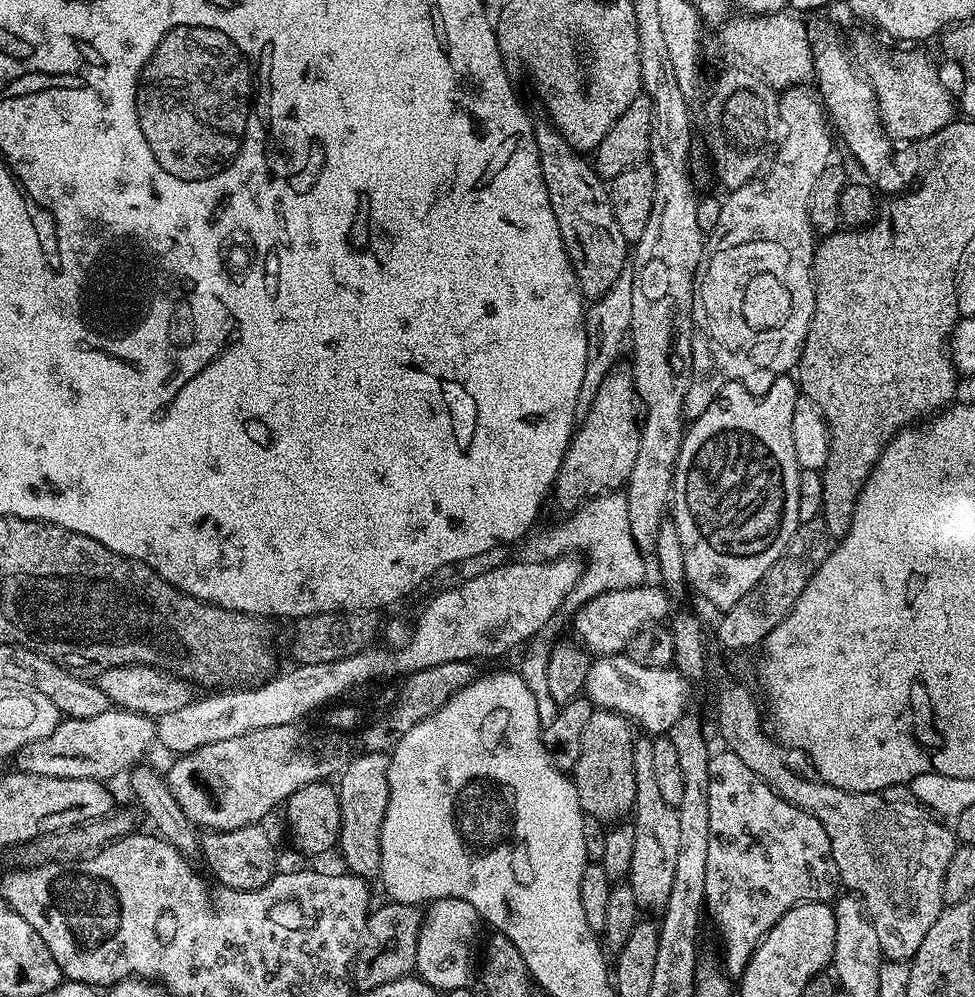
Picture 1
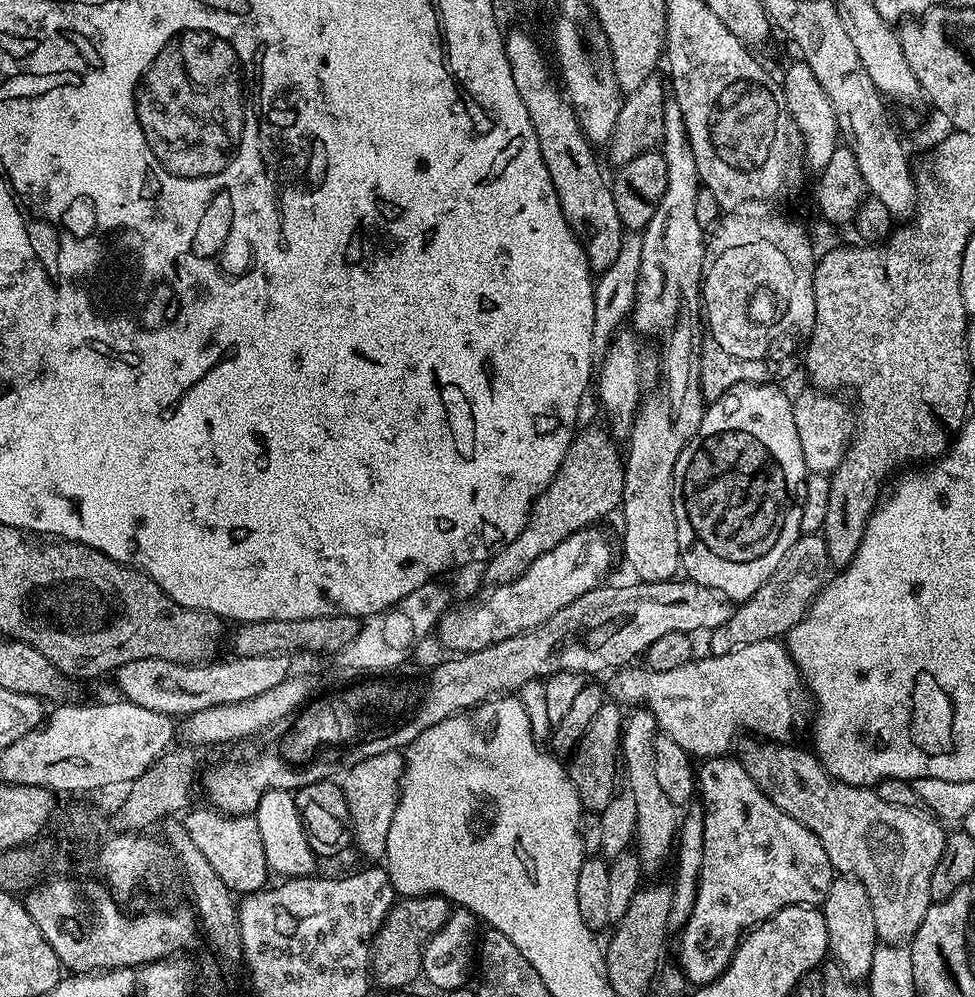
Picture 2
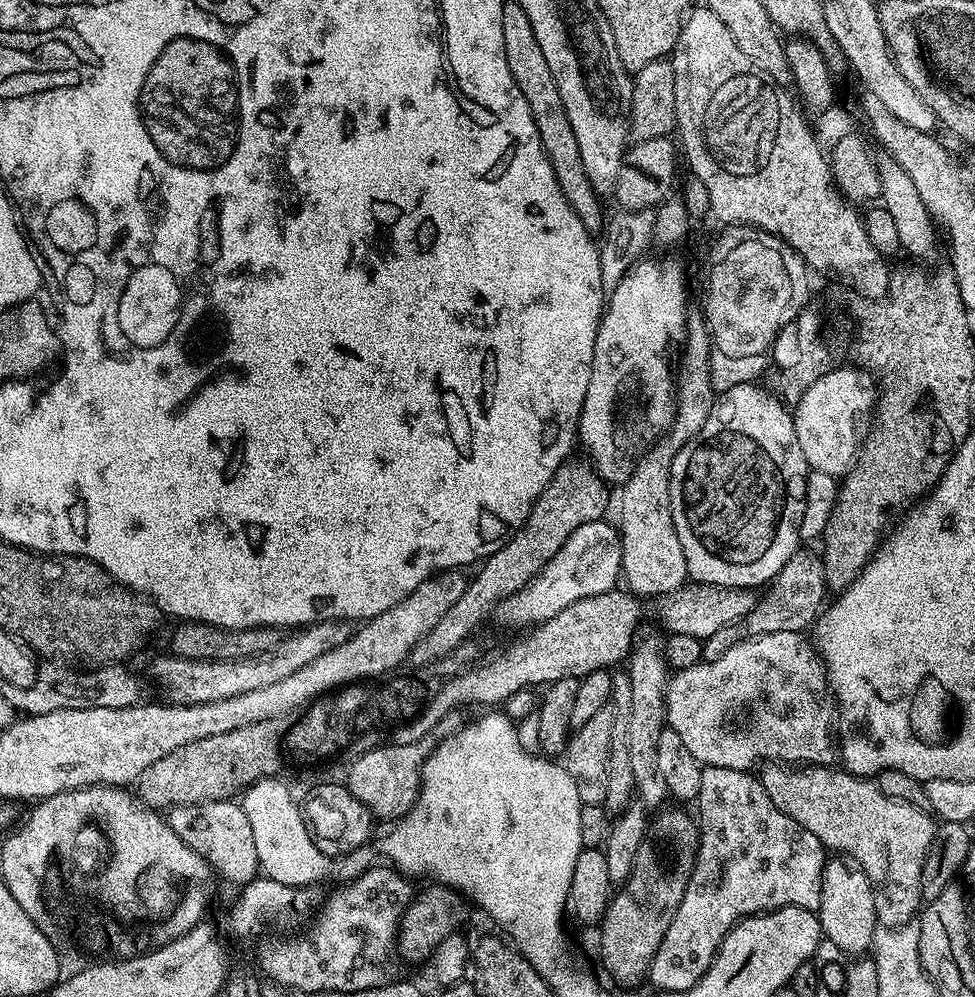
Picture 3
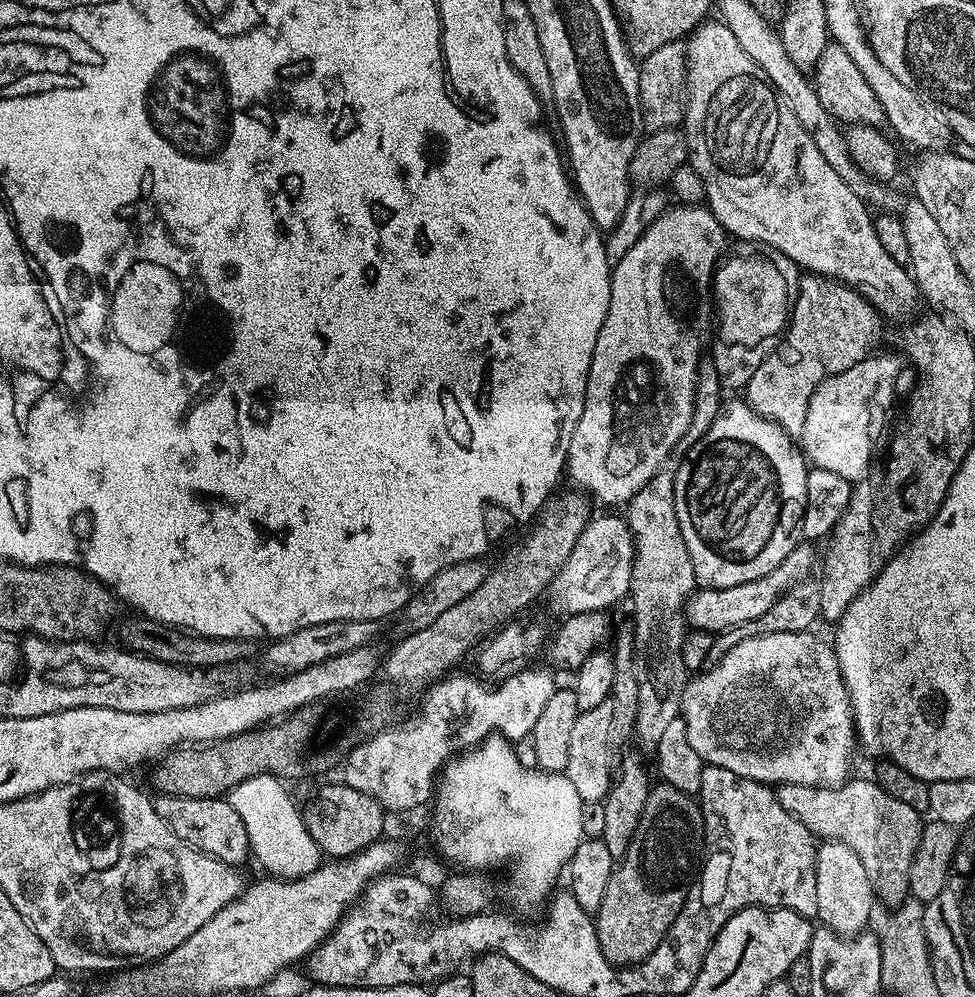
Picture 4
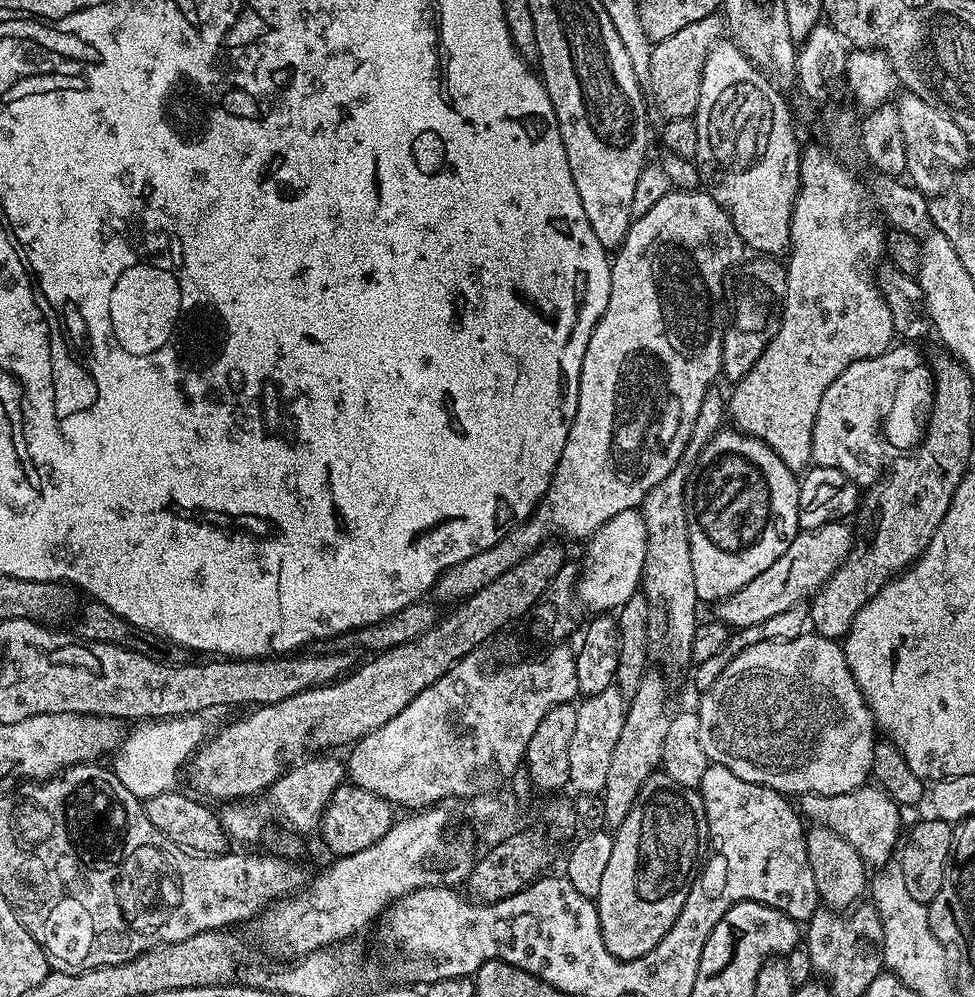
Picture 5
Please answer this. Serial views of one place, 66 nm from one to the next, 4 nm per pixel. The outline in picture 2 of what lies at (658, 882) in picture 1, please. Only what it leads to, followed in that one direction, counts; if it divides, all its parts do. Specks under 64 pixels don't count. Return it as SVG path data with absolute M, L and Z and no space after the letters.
M636 706L632 713L624 716L624 725L620 728L620 754L622 757L622 770L628 774L627 787L634 794L634 806L638 806L638 818L636 819L636 835L634 837L634 850L640 855L640 867L645 873L656 872L664 863L669 863L674 852L674 841L678 836L678 829L682 819L681 809L670 798L666 798L661 783L658 782L657 755L654 750L654 742L658 735L654 714L646 707Z

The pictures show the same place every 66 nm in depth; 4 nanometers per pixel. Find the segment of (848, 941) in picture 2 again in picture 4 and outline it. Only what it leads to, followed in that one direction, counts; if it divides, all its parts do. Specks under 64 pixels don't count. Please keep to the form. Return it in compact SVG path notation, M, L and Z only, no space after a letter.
M837 840L823 841L816 849L816 891L818 910L815 919L823 927L834 930L839 936L856 936L869 927L868 919L874 907L874 893L870 874L862 866L862 858Z

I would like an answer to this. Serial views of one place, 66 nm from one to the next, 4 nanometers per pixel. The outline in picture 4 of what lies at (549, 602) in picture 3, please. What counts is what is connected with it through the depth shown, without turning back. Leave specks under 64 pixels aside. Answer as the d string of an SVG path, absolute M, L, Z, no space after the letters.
M593 515L578 542L574 542L570 558L566 558L562 570L552 579L553 606L568 616L611 609L610 606L625 599L631 591L634 556L633 536L627 519L621 515Z

